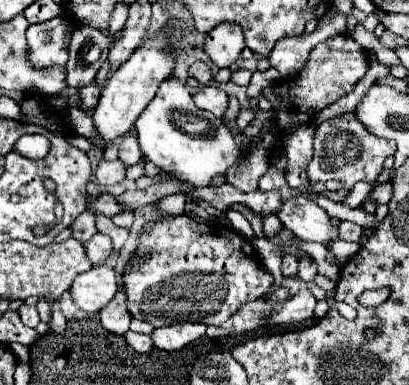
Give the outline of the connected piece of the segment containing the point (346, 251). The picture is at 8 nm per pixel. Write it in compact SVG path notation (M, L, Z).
M335 241L335 243L325 246L334 253L337 259L343 262L353 257L360 250L360 245L355 242L351 242L351 246L342 246L342 241Z

